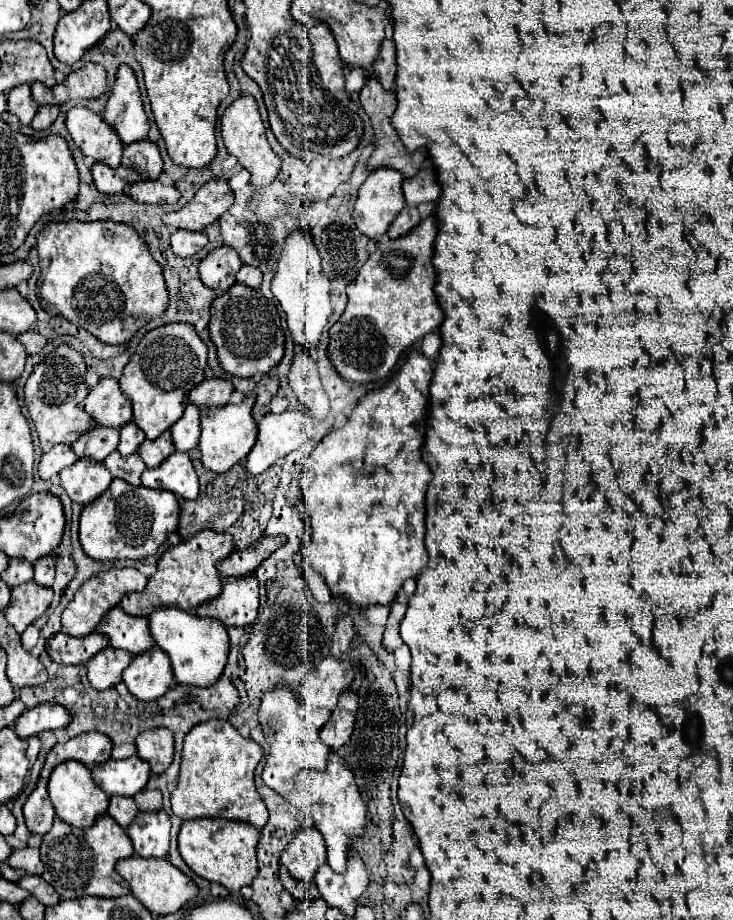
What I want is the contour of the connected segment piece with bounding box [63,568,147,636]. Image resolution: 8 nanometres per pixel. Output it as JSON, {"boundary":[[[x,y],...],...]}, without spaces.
{"boundary":[[[113,568],[107,572],[101,572],[93,578],[89,578],[89,582],[85,582],[85,586],[81,586],[81,590],[77,590],[73,602],[65,608],[63,612],[63,632],[71,634],[71,636],[87,636],[91,634],[97,624],[101,622],[101,618],[121,602],[123,594],[127,592],[143,592],[147,586],[147,578],[135,570],[135,568]]]}

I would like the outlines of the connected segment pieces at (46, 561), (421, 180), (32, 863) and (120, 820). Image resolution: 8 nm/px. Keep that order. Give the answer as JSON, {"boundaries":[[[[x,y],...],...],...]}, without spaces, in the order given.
{"boundaries":[[[[45,556],[41,560],[37,560],[35,566],[35,582],[39,586],[53,586],[53,580],[55,580],[55,560],[53,556]]],[[[431,166],[421,168],[413,178],[403,182],[403,196],[407,206],[419,206],[423,202],[435,202],[441,194],[441,186],[437,184],[435,170]]],[[[23,848],[23,850],[13,850],[13,854],[7,860],[9,866],[25,870],[27,874],[43,874],[43,862],[39,858],[39,850],[37,848]]],[[[111,798],[107,814],[115,818],[115,822],[121,828],[127,828],[133,822],[133,818],[139,814],[139,808],[133,798]]]]}

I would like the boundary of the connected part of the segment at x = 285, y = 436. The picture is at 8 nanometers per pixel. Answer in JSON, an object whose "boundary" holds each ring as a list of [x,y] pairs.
{"boundary":[[[285,410],[281,414],[265,414],[259,420],[259,436],[245,458],[245,466],[251,474],[263,474],[269,466],[273,466],[279,458],[297,450],[303,438],[303,424],[307,414],[303,410]]]}

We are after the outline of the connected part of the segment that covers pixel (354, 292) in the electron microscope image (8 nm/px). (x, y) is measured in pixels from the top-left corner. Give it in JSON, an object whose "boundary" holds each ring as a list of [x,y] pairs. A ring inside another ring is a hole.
{"boundary":[[[431,216],[403,238],[379,244],[355,282],[347,286],[347,308],[331,326],[327,346],[327,356],[337,376],[353,384],[383,380],[407,346],[439,328],[443,312],[433,292],[435,270],[431,264],[435,236],[437,228]]]}

